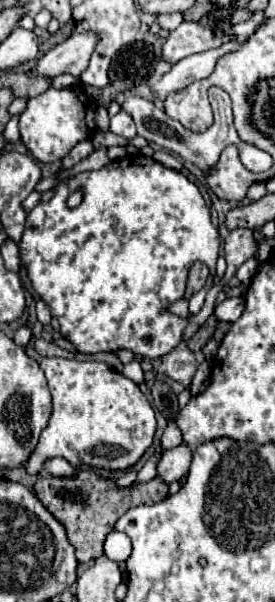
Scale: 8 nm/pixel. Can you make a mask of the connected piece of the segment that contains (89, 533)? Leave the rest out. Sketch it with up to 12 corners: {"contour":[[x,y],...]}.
{"contour":[[95,470],[39,474],[35,496],[79,564],[103,554],[129,508],[161,502],[155,476],[129,488]]}

